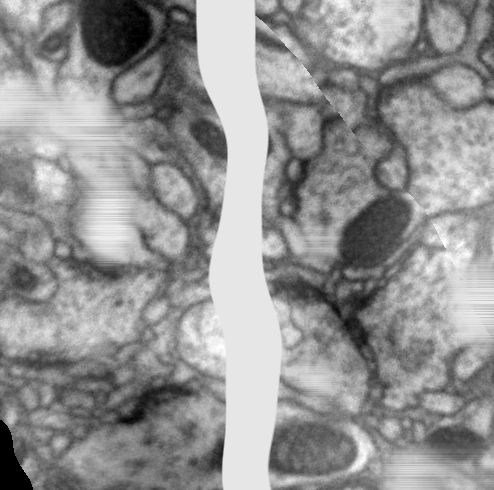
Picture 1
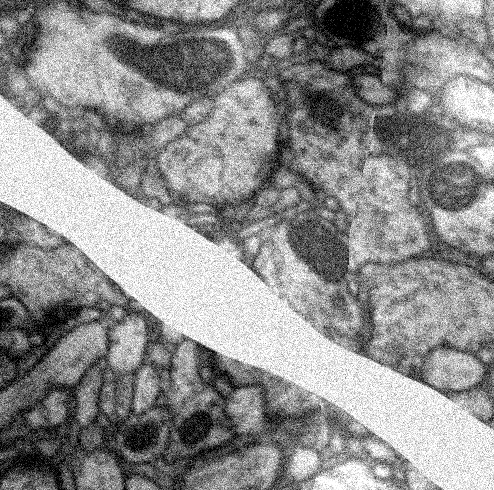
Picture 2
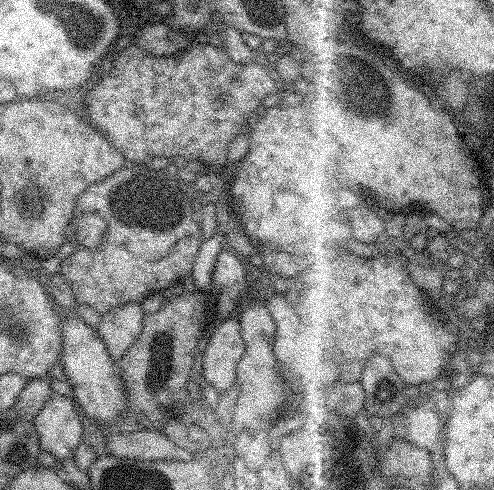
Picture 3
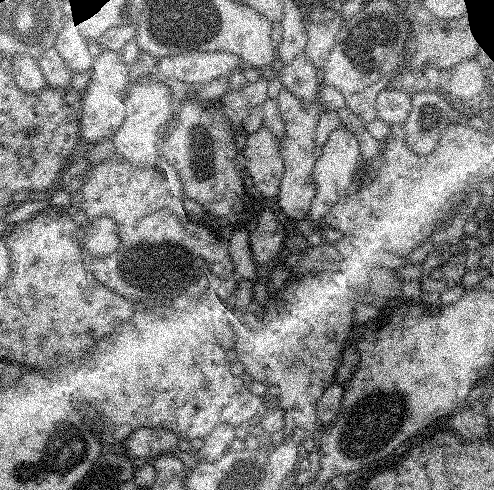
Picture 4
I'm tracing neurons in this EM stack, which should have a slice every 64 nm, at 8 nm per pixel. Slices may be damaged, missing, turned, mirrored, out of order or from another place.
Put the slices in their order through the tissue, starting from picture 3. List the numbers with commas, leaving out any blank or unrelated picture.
3, 4, 1, 2

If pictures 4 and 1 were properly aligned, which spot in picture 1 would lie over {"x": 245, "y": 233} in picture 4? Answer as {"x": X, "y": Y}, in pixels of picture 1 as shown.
{"x": 275, "y": 223}

